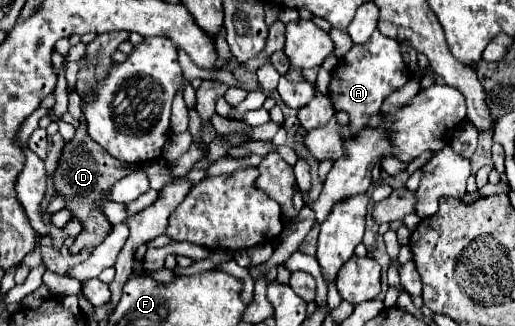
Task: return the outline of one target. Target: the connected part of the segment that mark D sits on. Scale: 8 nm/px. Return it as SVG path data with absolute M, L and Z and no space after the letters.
M81 119L81 125L75 133L75 139L71 143L65 145L61 161L59 161L59 169L55 171L55 189L59 195L67 197L67 209L71 209L75 213L75 217L83 223L83 233L75 239L75 243L71 245L71 253L77 253L81 247L97 247L107 233L111 231L109 221L101 215L101 205L107 201L107 191L111 189L111 185L129 175L133 171L131 165L125 165L117 159L113 159L107 151L103 151L95 141L89 139L87 131L85 131L85 123Z

